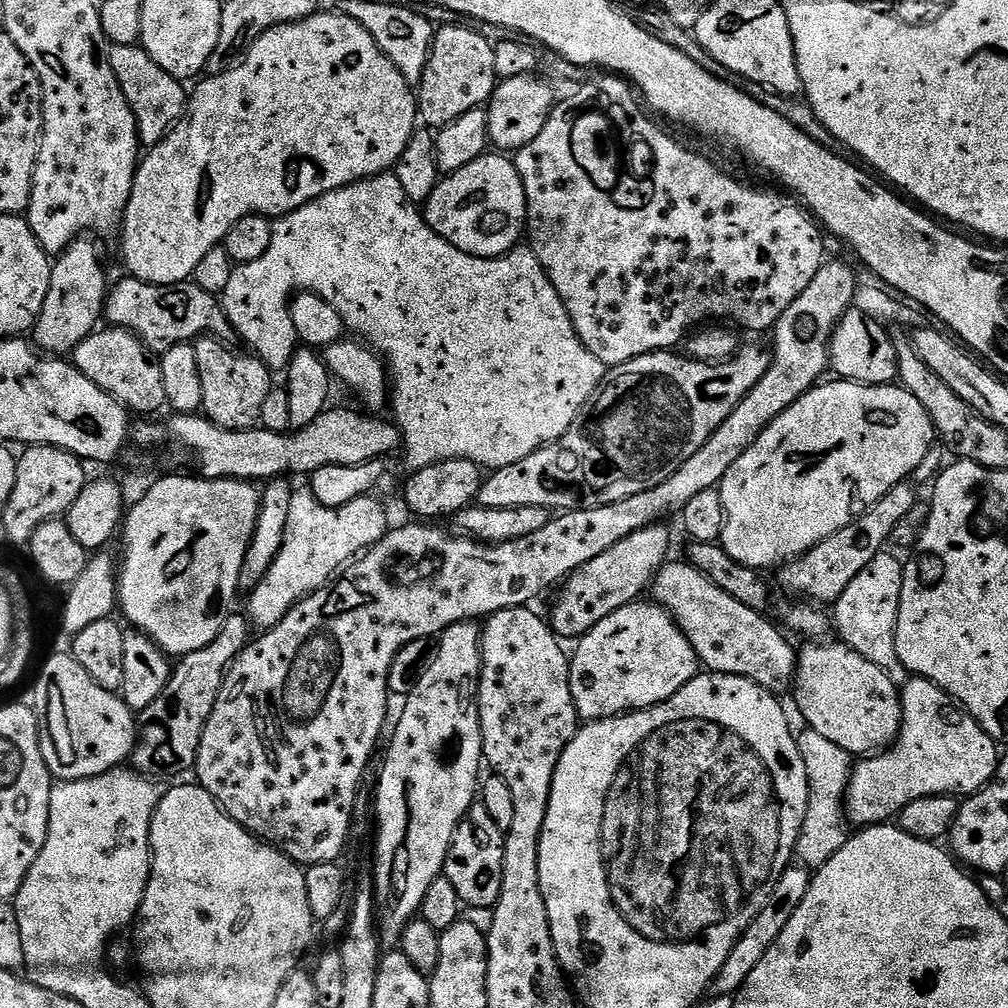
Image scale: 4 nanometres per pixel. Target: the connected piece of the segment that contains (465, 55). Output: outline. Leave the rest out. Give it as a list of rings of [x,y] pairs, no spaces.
[[[444,28],[435,33],[432,38],[432,49],[428,52],[428,61],[418,85],[418,116],[424,120],[429,129],[445,128],[454,118],[462,118],[475,108],[484,108],[492,98],[496,89],[498,77],[496,74],[496,50],[493,41],[479,36],[472,28]]]

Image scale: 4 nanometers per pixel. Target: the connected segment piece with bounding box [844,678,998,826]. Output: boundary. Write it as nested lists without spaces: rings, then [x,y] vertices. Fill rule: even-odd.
[[[919,678],[905,679],[900,693],[900,708],[904,712],[900,733],[891,748],[861,759],[852,769],[852,777],[848,779],[848,788],[844,791],[844,815],[849,825],[875,826],[891,821],[918,798],[956,793],[967,798],[979,788],[985,788],[996,775],[997,741],[988,736],[976,719],[957,706],[952,697],[934,682]]]

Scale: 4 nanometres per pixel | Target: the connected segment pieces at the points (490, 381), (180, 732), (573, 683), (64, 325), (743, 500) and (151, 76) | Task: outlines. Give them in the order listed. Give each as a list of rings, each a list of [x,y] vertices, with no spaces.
[[[395,174],[373,176],[371,180],[347,184],[344,188],[322,194],[306,206],[279,217],[273,223],[270,247],[267,248],[266,254],[262,254],[262,258],[257,258],[255,262],[233,267],[230,283],[222,294],[224,317],[231,324],[233,333],[237,337],[241,336],[253,348],[249,349],[269,370],[287,369],[290,354],[297,351],[294,322],[290,322],[288,313],[288,305],[297,292],[313,292],[315,296],[334,306],[334,310],[338,310],[344,320],[345,329],[349,333],[357,332],[352,334],[382,357],[390,377],[390,412],[396,415],[394,420],[402,433],[404,464],[409,473],[422,470],[431,464],[441,464],[443,460],[469,460],[479,464],[484,470],[514,466],[514,462],[522,462],[522,458],[562,438],[566,430],[570,430],[574,418],[578,418],[578,414],[584,411],[606,375],[605,364],[594,358],[594,354],[590,354],[590,350],[586,350],[586,346],[578,338],[558,290],[554,290],[550,278],[544,273],[544,267],[538,262],[531,247],[517,246],[505,256],[495,256],[492,260],[487,260],[481,256],[466,254],[458,250],[458,246],[450,246],[446,238],[430,230],[430,226],[424,221],[423,211],[406,198],[402,182],[398,182]]]
[[[230,615],[226,622],[222,622],[222,630],[218,630],[218,636],[208,646],[202,646],[200,650],[194,650],[175,661],[172,676],[166,682],[166,690],[162,690],[162,694],[158,694],[158,698],[154,698],[154,702],[150,702],[150,706],[139,713],[138,743],[130,757],[131,767],[135,771],[161,778],[176,776],[187,768],[188,771],[195,769],[202,730],[218,698],[224,674],[250,643],[253,632],[253,625],[247,615]]]
[[[637,602],[614,610],[598,622],[585,636],[579,637],[576,653],[570,656],[570,694],[574,698],[577,717],[581,721],[605,720],[611,716],[622,716],[641,708],[652,708],[669,700],[686,682],[690,682],[701,671],[700,659],[694,646],[682,634],[676,621],[666,609],[655,602]]]
[[[92,234],[77,236],[55,257],[50,290],[46,302],[42,302],[34,329],[34,344],[41,353],[71,354],[101,323],[110,284],[104,281],[104,268],[100,265],[104,260],[104,248],[96,240],[99,239]]]
[[[839,378],[833,381],[833,384],[821,383],[810,389],[805,396],[794,401],[782,415],[774,418],[774,422],[770,422],[768,429],[745,450],[742,458],[738,458],[738,462],[734,462],[730,470],[726,470],[724,481],[718,486],[724,507],[724,529],[719,543],[726,550],[726,554],[734,558],[734,562],[747,568],[764,570],[763,568],[772,567],[775,569],[777,566],[787,564],[789,560],[803,556],[805,552],[818,546],[826,538],[838,534],[838,530],[852,523],[856,517],[864,515],[894,486],[905,483],[915,473],[922,458],[926,458],[926,454],[937,443],[936,427],[930,422],[930,414],[926,414],[926,410],[922,410],[922,402],[918,402],[918,398],[914,398],[914,394],[910,394],[904,388],[892,384],[857,384],[855,380]]]
[[[113,44],[106,52],[110,70],[118,78],[118,86],[136,119],[140,143],[145,149],[153,148],[184,115],[189,93],[185,85],[162,70],[143,46],[134,44]]]

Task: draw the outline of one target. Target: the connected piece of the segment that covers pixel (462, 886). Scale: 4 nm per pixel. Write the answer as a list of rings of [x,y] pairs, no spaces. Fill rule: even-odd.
[[[477,802],[462,818],[462,822],[454,830],[450,850],[444,859],[445,876],[454,890],[458,890],[461,905],[492,908],[498,894],[502,890],[502,849],[504,849],[504,833],[494,826],[494,818],[486,814],[484,805]]]

